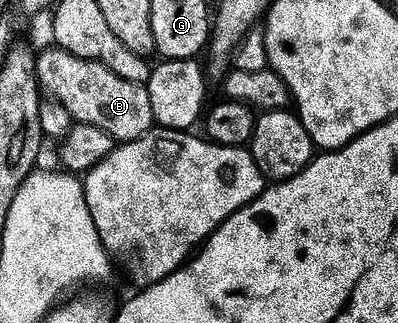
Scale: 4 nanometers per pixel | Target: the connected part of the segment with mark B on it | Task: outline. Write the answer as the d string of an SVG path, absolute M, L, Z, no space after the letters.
M50 47L47 53L39 52L37 60L41 92L63 104L77 124L103 129L118 143L140 140L155 128L147 86L128 83L128 79L120 79L120 75L108 67L85 61L57 47Z

